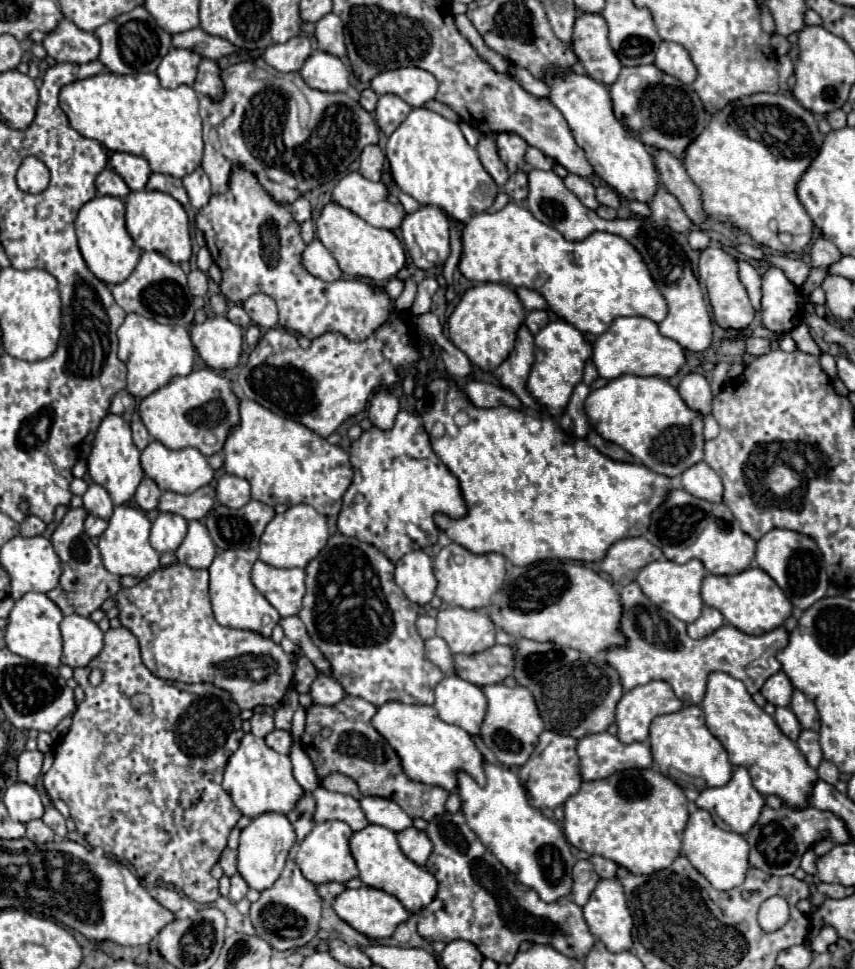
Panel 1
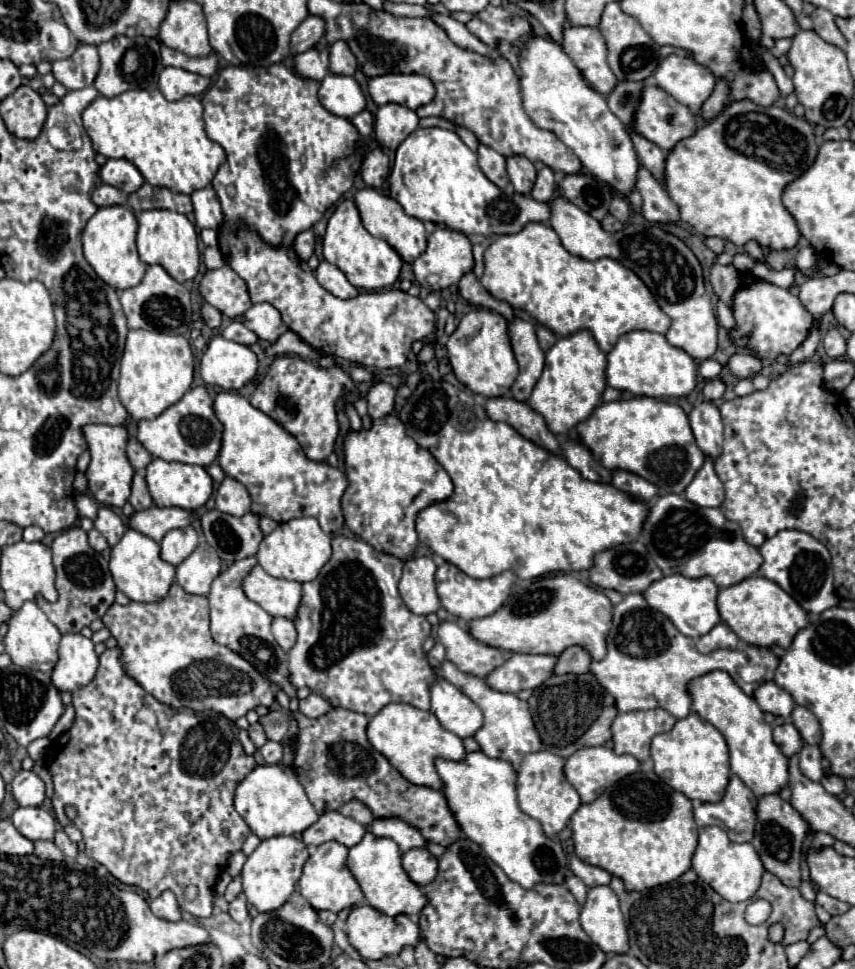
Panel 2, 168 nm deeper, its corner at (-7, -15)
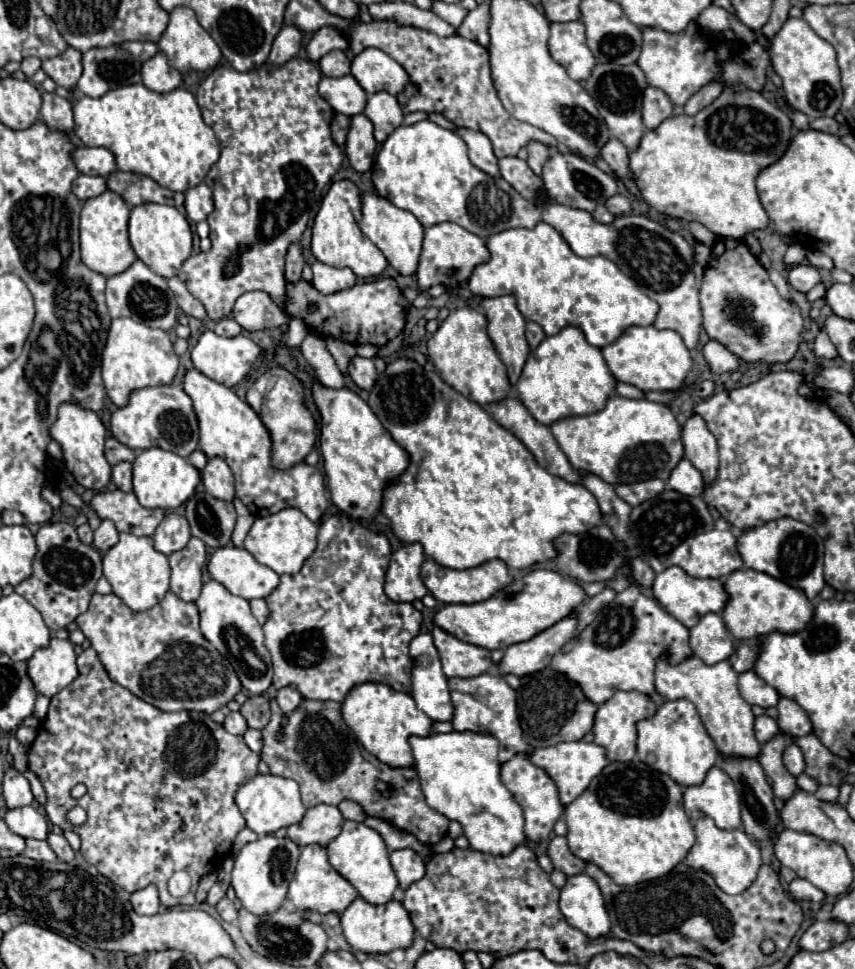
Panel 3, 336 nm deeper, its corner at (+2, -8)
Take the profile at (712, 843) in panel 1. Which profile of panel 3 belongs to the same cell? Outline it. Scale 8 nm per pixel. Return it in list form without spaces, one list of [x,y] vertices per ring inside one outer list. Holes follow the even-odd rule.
[[[699,818],[695,820],[695,844],[689,850],[685,864],[691,868],[709,872],[715,878],[715,884],[725,892],[725,894],[741,894],[747,890],[753,880],[757,878],[757,870],[761,866],[761,850],[751,838],[741,830],[721,830],[713,824],[709,818]]]

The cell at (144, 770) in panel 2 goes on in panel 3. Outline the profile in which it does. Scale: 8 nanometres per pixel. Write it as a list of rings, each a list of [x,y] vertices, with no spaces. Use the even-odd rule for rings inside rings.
[[[87,648],[79,654],[77,658],[77,666],[79,666],[79,676],[67,686],[63,688],[57,696],[51,698],[51,706],[49,706],[49,712],[45,716],[45,720],[41,722],[39,726],[39,734],[35,738],[35,742],[31,744],[29,748],[29,770],[37,774],[37,778],[41,780],[43,788],[47,790],[47,802],[45,802],[45,812],[49,816],[49,820],[65,830],[71,830],[75,834],[79,834],[81,838],[81,854],[83,858],[89,862],[89,864],[95,864],[97,870],[107,878],[111,880],[113,884],[117,884],[119,888],[123,888],[125,892],[137,892],[141,888],[145,888],[147,884],[157,884],[159,888],[159,898],[161,898],[161,904],[165,908],[173,908],[173,906],[193,906],[195,904],[195,890],[197,890],[197,882],[209,874],[211,870],[219,868],[219,862],[225,860],[225,856],[231,852],[231,846],[233,846],[233,840],[237,836],[239,830],[245,828],[245,818],[241,816],[237,804],[233,802],[233,794],[235,790],[249,778],[253,778],[257,774],[257,764],[259,764],[259,754],[255,754],[253,750],[249,750],[249,746],[245,744],[243,736],[233,736],[229,732],[225,732],[225,728],[217,722],[213,722],[209,718],[209,714],[203,714],[203,712],[187,712],[187,710],[181,710],[181,712],[161,712],[159,708],[153,708],[151,704],[147,704],[145,700],[141,700],[139,696],[133,696],[133,692],[129,692],[127,688],[121,688],[121,684],[113,682],[109,678],[109,674],[105,672],[97,652],[93,648]],[[75,784],[85,784],[87,786],[87,794],[81,798],[81,800],[75,800],[69,796],[71,788]],[[75,806],[81,806],[85,812],[87,812],[87,822],[83,826],[73,826],[69,820],[67,820],[67,812]],[[175,870],[187,870],[193,878],[193,888],[191,888],[191,894],[185,896],[185,898],[173,898],[169,892],[167,892],[167,880],[171,878],[171,874]]]

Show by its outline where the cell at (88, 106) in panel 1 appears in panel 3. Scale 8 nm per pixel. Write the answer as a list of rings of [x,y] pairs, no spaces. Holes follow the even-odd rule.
[[[131,84],[109,90],[101,98],[79,96],[73,104],[73,118],[75,134],[81,138],[85,146],[103,146],[111,150],[119,170],[149,176],[157,184],[173,192],[185,192],[187,188],[203,182],[203,178],[207,176],[209,168],[217,162],[221,152],[221,146],[213,136],[213,130],[201,118],[201,110],[197,106],[195,96],[183,88],[177,88],[167,94],[157,94],[143,84]]]

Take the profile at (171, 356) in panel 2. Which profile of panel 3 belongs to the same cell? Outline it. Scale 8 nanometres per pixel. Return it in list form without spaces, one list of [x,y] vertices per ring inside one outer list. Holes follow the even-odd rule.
[[[115,318],[109,330],[109,338],[103,350],[103,382],[107,396],[115,406],[129,404],[129,392],[147,386],[171,384],[179,370],[179,356],[165,330],[149,328],[129,318]]]

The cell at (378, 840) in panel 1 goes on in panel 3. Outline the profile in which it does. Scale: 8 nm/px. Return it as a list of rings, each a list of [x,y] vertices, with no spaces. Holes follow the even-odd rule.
[[[347,820],[343,824],[341,834],[327,844],[329,864],[345,878],[349,880],[361,898],[365,898],[369,904],[387,904],[395,890],[399,888],[397,876],[393,872],[393,866],[389,862],[389,850],[385,848],[385,842],[373,828],[365,826],[363,822],[351,822]]]

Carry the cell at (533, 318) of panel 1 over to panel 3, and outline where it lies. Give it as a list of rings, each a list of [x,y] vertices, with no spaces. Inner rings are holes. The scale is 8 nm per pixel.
[[[527,322],[527,332],[525,332],[525,336],[527,336],[529,346],[531,346],[531,350],[533,350],[533,348],[537,348],[537,344],[541,344],[541,340],[545,338],[545,332],[543,332],[543,328],[541,328],[539,324]]]

